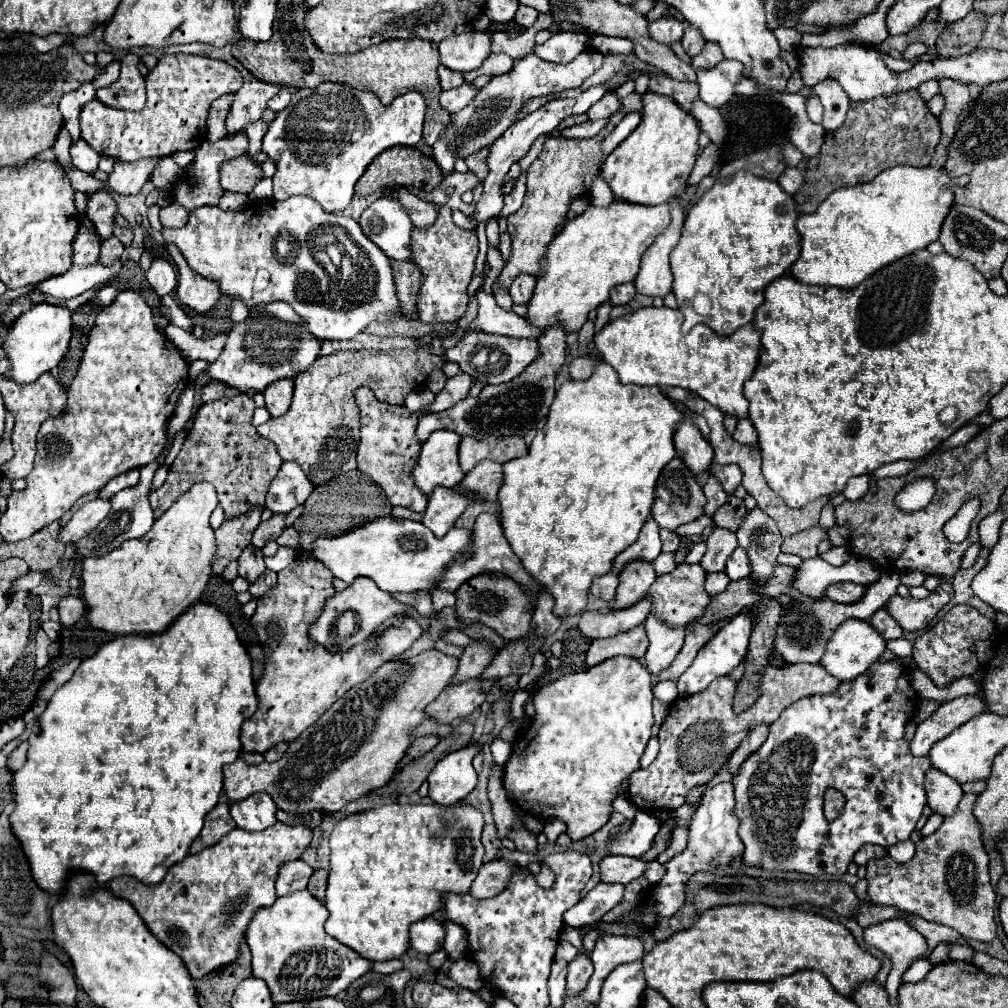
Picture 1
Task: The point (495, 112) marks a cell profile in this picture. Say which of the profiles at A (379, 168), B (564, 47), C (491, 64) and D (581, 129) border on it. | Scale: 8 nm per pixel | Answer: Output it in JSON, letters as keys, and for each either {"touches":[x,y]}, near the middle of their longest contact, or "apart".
{"A":{"touches":[438,165]},"B":{"touches":[559,61]},"C":{"touches":[504,73]},"D":"apart"}

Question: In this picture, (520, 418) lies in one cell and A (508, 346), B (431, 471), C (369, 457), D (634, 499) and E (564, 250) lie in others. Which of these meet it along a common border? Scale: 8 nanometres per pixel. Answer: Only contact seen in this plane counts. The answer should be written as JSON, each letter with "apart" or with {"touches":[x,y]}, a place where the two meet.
{"A":{"touches":[521,372]},"B":{"touches":[442,429]},"C":{"touches":[415,429]},"D":{"touches":[551,402]},"E":{"touches":[560,324]}}

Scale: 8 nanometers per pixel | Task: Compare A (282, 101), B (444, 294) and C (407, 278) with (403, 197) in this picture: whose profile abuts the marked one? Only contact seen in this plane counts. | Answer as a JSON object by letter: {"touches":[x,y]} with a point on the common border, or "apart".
{"A":"apart","B":{"touches":[432,223]},"C":"apart"}

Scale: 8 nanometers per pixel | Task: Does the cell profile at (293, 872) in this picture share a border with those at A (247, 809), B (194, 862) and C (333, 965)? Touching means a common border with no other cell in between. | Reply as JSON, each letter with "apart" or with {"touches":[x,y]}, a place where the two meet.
{"A":"apart","B":{"touches":[278,873]},"C":{"touches":[291,893]}}

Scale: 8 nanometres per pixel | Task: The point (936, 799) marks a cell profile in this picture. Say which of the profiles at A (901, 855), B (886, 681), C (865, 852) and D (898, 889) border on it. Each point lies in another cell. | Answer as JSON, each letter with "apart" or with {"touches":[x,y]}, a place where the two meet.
{"A":"apart","B":{"touches":[923,785]},"C":"apart","D":{"touches":[956,807]}}

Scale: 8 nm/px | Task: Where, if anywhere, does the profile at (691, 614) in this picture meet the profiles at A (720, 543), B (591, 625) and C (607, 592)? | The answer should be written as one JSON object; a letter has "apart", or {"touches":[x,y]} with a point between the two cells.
{"A":{"touches":[703,567]},"B":{"touches":[650,603]},"C":"apart"}

